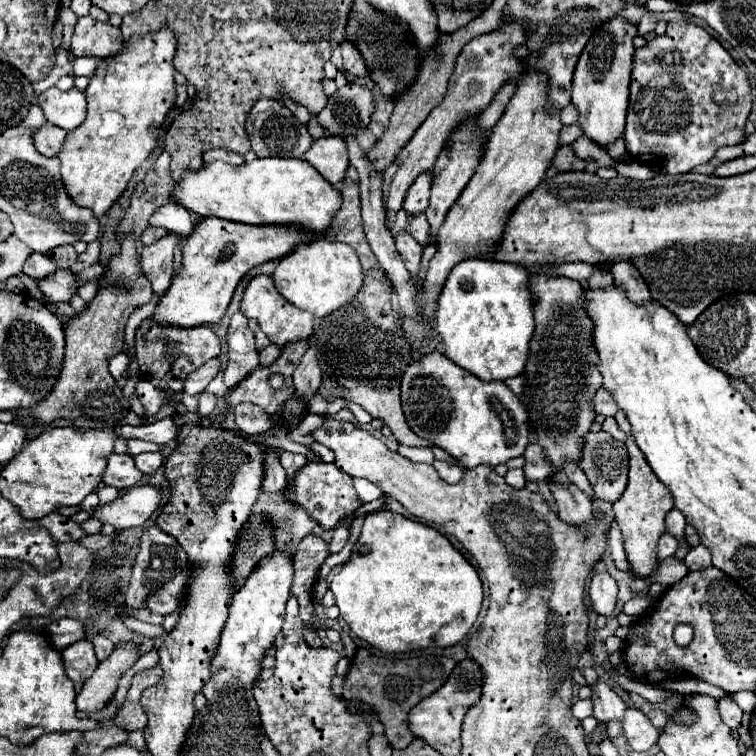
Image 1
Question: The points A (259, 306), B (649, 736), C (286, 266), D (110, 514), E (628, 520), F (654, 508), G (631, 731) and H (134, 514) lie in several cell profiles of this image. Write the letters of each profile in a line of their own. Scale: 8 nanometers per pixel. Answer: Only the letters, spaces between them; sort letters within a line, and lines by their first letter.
A
B G
C
D H
E F

